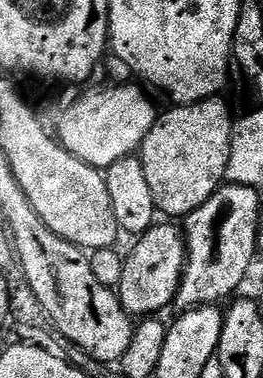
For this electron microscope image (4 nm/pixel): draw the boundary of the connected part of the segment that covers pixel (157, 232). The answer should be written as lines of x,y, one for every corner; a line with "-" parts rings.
156,223
147,233
141,234
134,245
134,250
125,254
122,266
124,275
117,287
118,298
128,313
136,319
146,319
151,315
158,315
161,309
173,306
178,288
182,282
182,275
186,272
186,254
188,241
183,230
177,224

